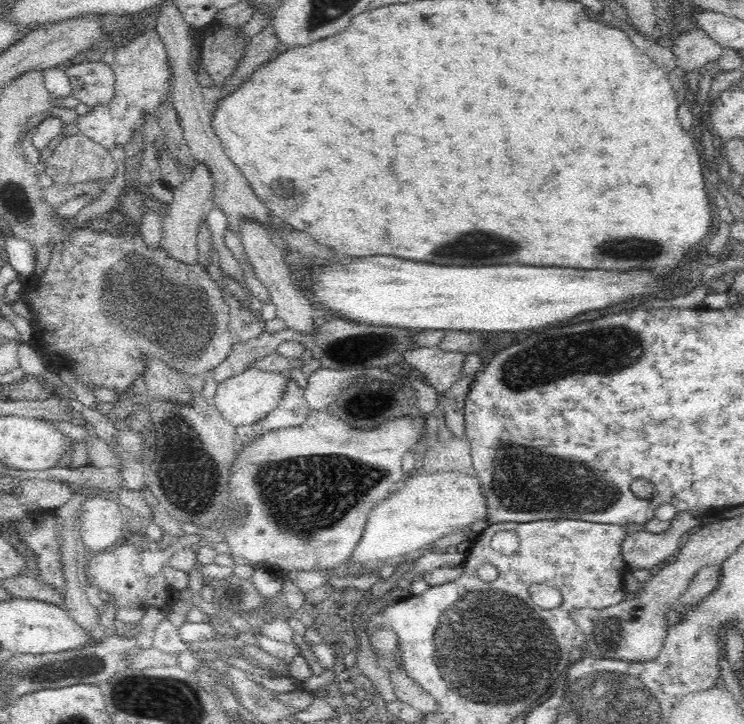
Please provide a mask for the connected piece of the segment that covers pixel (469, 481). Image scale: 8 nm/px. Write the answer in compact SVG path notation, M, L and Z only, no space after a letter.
M420 472L420 476L405 478L404 481L405 485L401 489L392 491L369 512L362 538L347 562L348 569L342 574L368 572L375 565L390 563L393 558L401 560L411 557L439 538L451 532L464 531L466 527L470 530L474 522L488 518L486 497L478 476L466 476L459 472Z

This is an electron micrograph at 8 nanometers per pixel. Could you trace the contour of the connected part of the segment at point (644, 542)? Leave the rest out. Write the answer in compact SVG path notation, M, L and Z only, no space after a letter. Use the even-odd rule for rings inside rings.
M676 514L670 528L659 534L637 531L626 535L621 552L626 567L631 570L651 569L661 562L669 562L680 548L680 537L699 526L704 514Z

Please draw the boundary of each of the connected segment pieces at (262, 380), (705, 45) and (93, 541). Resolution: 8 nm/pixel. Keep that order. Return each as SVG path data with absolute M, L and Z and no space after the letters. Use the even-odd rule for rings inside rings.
M248 368L244 372L235 374L217 383L213 397L215 408L221 416L235 428L249 426L266 418L272 410L278 408L282 400L287 382L292 379L287 372L268 372L259 368Z
M693 28L683 33L673 32L673 47L669 47L675 56L675 64L685 71L715 65L723 51L723 46L710 38L706 31Z
M92 497L80 506L80 534L90 550L106 551L121 542L126 515L114 498Z

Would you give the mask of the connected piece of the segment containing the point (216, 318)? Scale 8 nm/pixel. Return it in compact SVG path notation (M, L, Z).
M92 229L73 230L68 233L68 238L62 244L56 244L51 250L50 264L47 266L43 276L34 276L30 282L23 286L22 299L31 304L33 308L34 332L31 345L36 348L43 357L46 368L58 371L69 370L79 376L87 388L93 391L96 387L106 387L116 394L126 392L126 389L136 380L139 375L145 376L148 366L144 360L158 358L162 360L172 372L206 376L210 371L225 362L232 353L235 346L235 337L230 329L230 308L224 301L224 294L218 282L214 281L208 271L198 262L196 264L182 264L179 260L170 256L163 248L150 248L143 239L141 233L112 235L107 232L92 231Z

